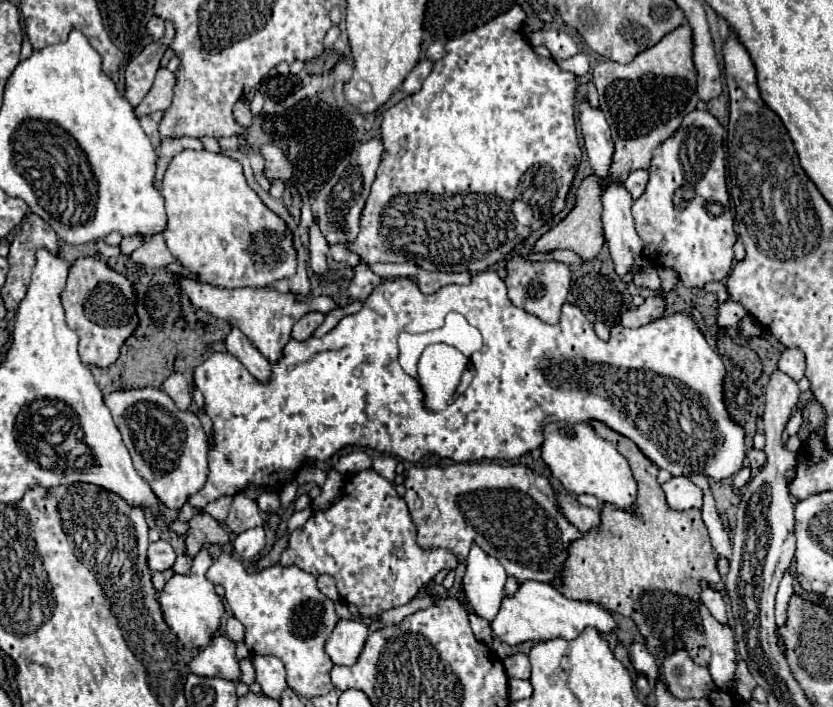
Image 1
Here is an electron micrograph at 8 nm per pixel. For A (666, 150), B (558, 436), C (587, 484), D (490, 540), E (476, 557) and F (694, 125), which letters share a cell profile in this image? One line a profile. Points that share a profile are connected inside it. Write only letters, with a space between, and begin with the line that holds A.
A F
B C
D
E

